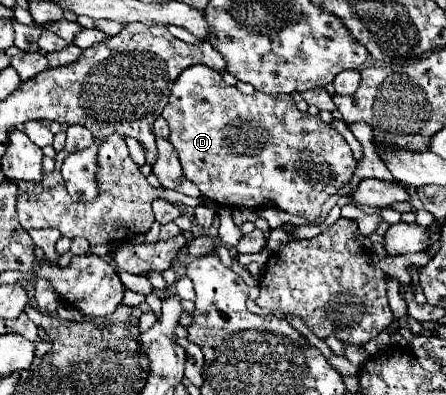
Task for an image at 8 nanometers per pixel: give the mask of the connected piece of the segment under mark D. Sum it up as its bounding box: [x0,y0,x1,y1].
[161,65,357,221]

